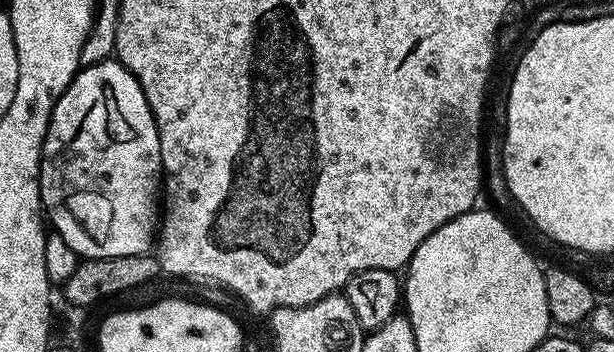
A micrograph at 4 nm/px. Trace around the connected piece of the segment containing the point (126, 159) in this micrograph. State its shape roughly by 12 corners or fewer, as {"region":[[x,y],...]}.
{"region":[[83,66],[38,188],[82,259],[145,255],[160,137],[137,77]]}

